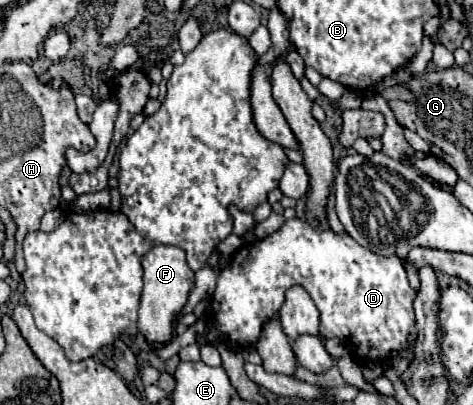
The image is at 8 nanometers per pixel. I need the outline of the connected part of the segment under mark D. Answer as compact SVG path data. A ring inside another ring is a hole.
M287 219L275 233L255 243L245 243L239 247L231 263L219 271L217 289L211 301L211 313L217 329L225 335L225 341L231 345L249 349L255 347L261 335L261 329L267 321L277 319L281 305L285 303L285 291L291 287L303 287L315 307L321 313L321 335L325 339L341 339L353 353L355 361L365 367L371 363L381 363L397 357L399 351L409 361L415 359L415 339L417 339L417 321L413 311L413 301L417 291L409 285L405 265L397 255L383 257L365 247L361 247L349 233L333 233L331 229L319 229L307 219Z

